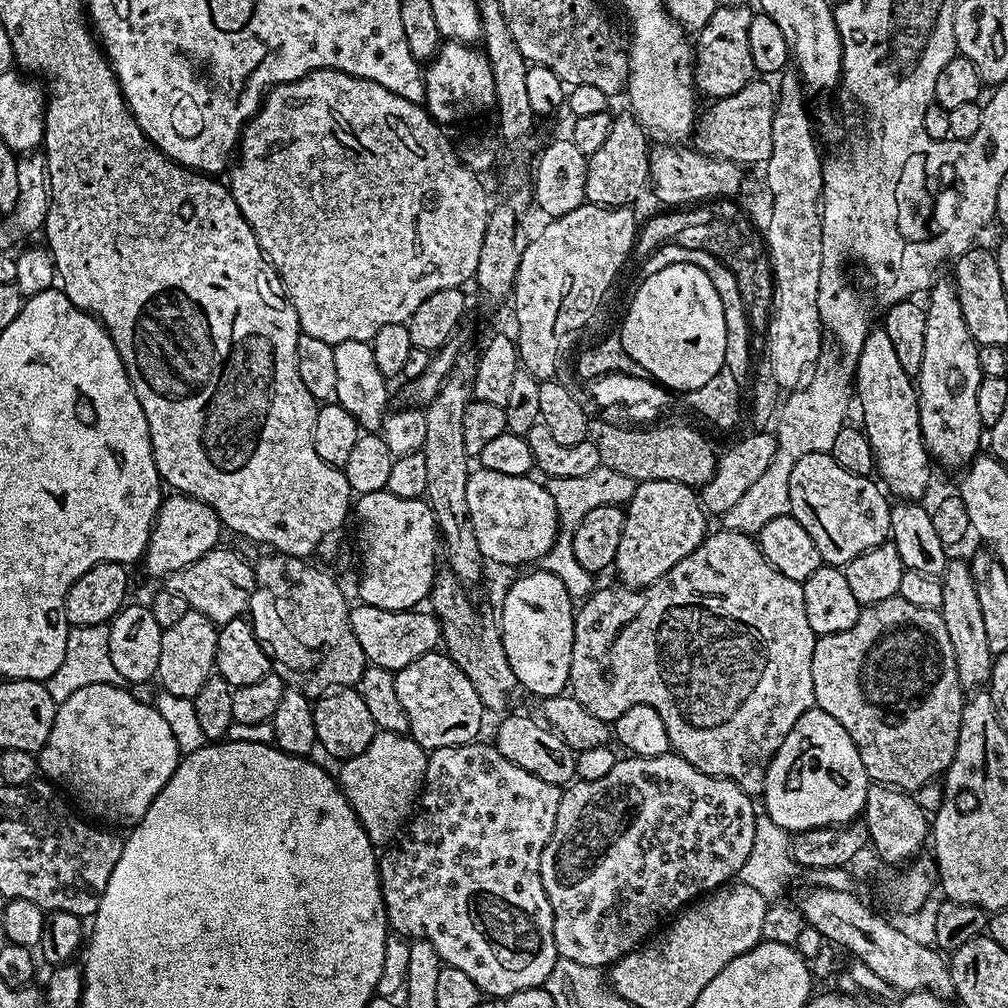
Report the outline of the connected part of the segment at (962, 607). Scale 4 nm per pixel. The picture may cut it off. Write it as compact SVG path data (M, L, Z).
M956 558L949 559L942 577L942 606L940 613L946 622L946 631L950 634L950 643L954 646L954 658L958 662L958 678L965 690L976 690L987 685L992 673L994 654L990 642L986 642L986 625L982 623L982 606L978 602L978 590L974 590L972 569Z

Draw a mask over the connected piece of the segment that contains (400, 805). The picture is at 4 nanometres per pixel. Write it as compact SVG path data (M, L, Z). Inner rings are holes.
M379 730L362 754L339 765L337 783L351 802L373 845L389 845L399 835L411 817L423 789L427 765L427 751L412 737L405 733Z

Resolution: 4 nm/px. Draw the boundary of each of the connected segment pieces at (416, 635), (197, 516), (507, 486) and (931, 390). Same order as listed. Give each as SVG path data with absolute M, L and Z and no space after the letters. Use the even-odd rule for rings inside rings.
M357 603L349 611L348 621L354 638L358 638L358 646L362 646L365 661L374 666L382 666L395 674L410 666L410 662L422 658L422 654L437 651L442 640L440 621L432 615L431 611L420 611L379 609L378 606Z
M183 494L168 495L161 499L156 521L152 523L148 548L142 557L145 570L160 578L167 578L170 573L190 566L190 562L198 562L198 558L221 543L220 532L222 533L218 514L210 506L206 506L206 502Z
M477 467L475 470L469 471L468 481L466 482L466 506L470 506L470 522L474 526L474 538L478 538L478 550L482 550L485 561L496 564L528 564L531 560L536 562L543 561L544 555L558 542L558 534L561 535L562 529L560 519L558 518L558 510L554 506L554 498L548 492L547 487L543 483L532 480L531 475L527 476L511 476L510 474L494 474L494 470L486 470L482 467Z
M937 279L926 296L926 347L918 377L922 438L937 465L963 469L981 451L986 429L982 418L978 418L978 382L982 375L979 353L966 326L955 283Z

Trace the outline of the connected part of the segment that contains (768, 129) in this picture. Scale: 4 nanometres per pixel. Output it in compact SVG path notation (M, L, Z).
M754 79L742 90L738 90L738 94L721 96L709 103L712 105L705 112L703 109L698 120L698 131L695 133L695 151L741 166L763 166L768 163L770 150L774 146L774 114L778 92L764 80L767 79Z

